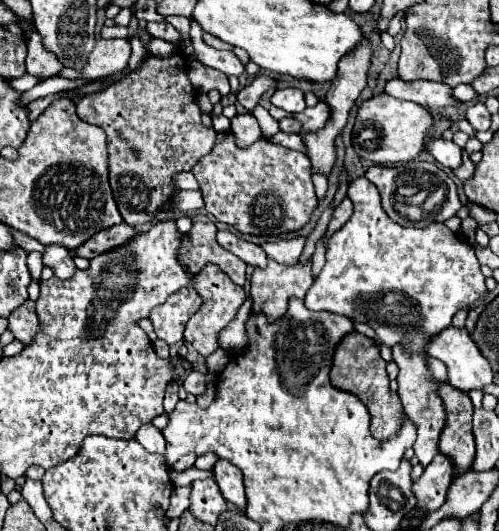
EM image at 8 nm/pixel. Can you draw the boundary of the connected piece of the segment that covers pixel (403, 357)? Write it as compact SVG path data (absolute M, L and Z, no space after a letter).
M392 347L392 353L394 353L394 361L400 369L400 373L398 373L398 395L402 399L404 413L410 417L410 421L414 423L414 427L418 431L418 437L416 437L416 443L414 443L412 449L416 451L416 457L420 459L420 463L426 467L438 455L438 437L440 437L440 431L444 427L446 413L444 413L442 401L438 397L436 381L430 375L424 357L422 355L408 355L400 347Z

